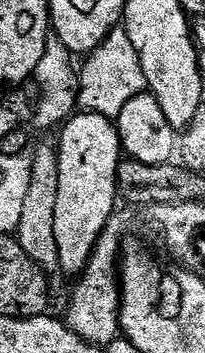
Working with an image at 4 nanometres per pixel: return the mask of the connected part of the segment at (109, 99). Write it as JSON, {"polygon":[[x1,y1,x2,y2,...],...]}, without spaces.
{"polygon":[[123,27,112,30,85,62,85,66,79,71,80,88,77,103,87,113,106,115,114,120,130,99,147,89,141,57,138,56,137,49]]}

